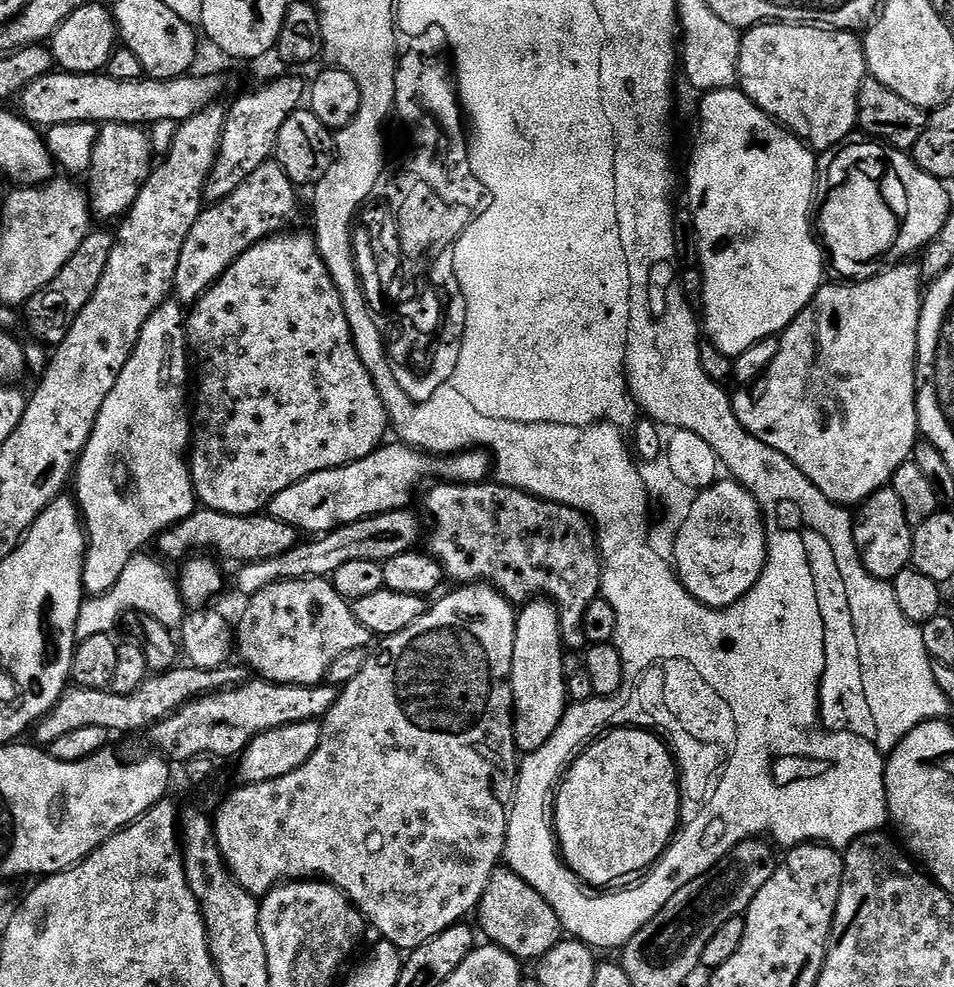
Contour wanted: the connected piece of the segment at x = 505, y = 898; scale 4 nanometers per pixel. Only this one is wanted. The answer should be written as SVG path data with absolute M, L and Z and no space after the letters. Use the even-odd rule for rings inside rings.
M507 866L494 869L490 882L486 882L486 890L478 905L479 916L479 931L482 936L484 931L483 939L506 950L521 962L539 961L541 956L545 956L562 939L560 919L558 914L554 914L546 898L542 898L542 894L534 890L534 886L530 886Z

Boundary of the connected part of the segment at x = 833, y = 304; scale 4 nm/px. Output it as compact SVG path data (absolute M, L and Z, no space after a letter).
M901 262L859 282L836 283L840 284L825 283L821 286L816 291L816 297L794 317L792 325L784 329L779 337L778 354L774 354L774 362L770 362L764 375L755 384L737 387L737 392L731 393L732 409L738 422L751 436L758 438L758 442L778 450L778 454L782 454L790 462L794 462L794 466L798 466L798 470L802 470L802 474L806 474L806 478L810 478L810 482L814 482L814 486L818 486L818 490L822 490L822 494L826 494L830 502L841 506L859 506L870 499L879 488L891 485L892 475L903 464L909 463L910 457L915 453L920 436L916 409L916 351L922 281L919 263Z

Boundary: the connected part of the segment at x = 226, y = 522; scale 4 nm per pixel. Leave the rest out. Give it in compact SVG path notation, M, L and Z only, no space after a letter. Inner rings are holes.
M206 507L190 513L185 520L170 526L158 537L161 557L169 556L172 560L183 561L193 554L203 553L200 552L203 548L209 548L210 551L217 552L212 553L217 557L225 556L228 560L240 560L239 562L244 564L257 564L260 560L278 558L278 554L286 554L286 550L293 548L296 543L296 529L286 526L286 522L278 522L278 518L267 514L235 516L215 512Z

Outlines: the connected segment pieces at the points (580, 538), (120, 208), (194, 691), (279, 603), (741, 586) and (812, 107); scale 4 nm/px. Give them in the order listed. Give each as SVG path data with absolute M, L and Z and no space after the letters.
M436 482L424 496L423 519L426 521L426 551L444 571L445 577L457 585L487 582L513 606L523 606L530 600L547 598L560 613L560 636L565 649L587 649L589 643L582 630L586 606L601 595L602 561L596 529L591 520L565 504L540 500L529 492L511 488L499 482L483 484L449 484Z
M106 124L100 128L94 158L86 173L86 191L91 215L119 221L134 206L142 186L154 167L151 135L139 124Z
M232 662L222 668L193 668L177 666L169 672L149 675L147 680L134 690L134 694L118 694L111 690L90 690L89 688L69 687L60 695L60 701L34 725L35 743L51 746L58 738L86 726L102 726L109 734L116 732L140 732L151 729L152 725L167 716L172 716L184 704L207 696L209 692L221 692L223 688L234 688L243 684L246 672L239 663Z
M325 577L279 580L249 597L242 618L236 624L236 650L239 659L261 679L276 684L314 685L321 683L339 655L371 645L373 635L358 622L351 603L338 594Z
M732 484L732 486L736 486L736 488L724 490L724 509L726 509L724 516L722 514L716 516L706 514L708 526L700 528L700 530L698 530L696 522L686 524L682 538L678 542L678 561L676 562L676 558L674 558L676 573L683 585L686 586L687 592L711 608L725 608L742 599L761 577L762 570L765 568L765 560L768 557L765 546L764 520L759 506L742 485Z
M765 22L743 33L737 66L740 91L771 120L822 153L857 131L858 94L868 76L861 37L852 30Z

